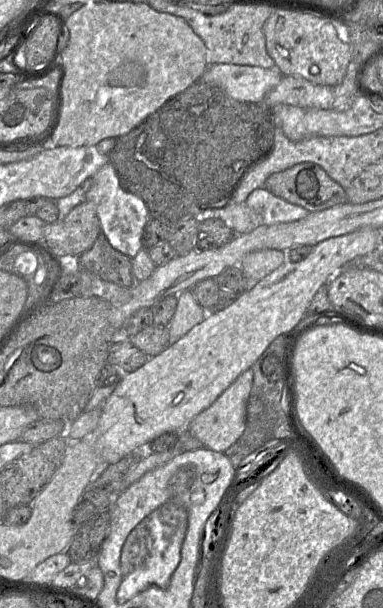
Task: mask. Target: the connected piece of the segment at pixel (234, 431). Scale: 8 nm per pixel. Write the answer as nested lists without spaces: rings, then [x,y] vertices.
[[[244,371],[237,379],[205,410],[193,418],[184,428],[200,440],[204,447],[224,453],[243,434],[246,425],[247,402],[253,384],[253,371]]]

